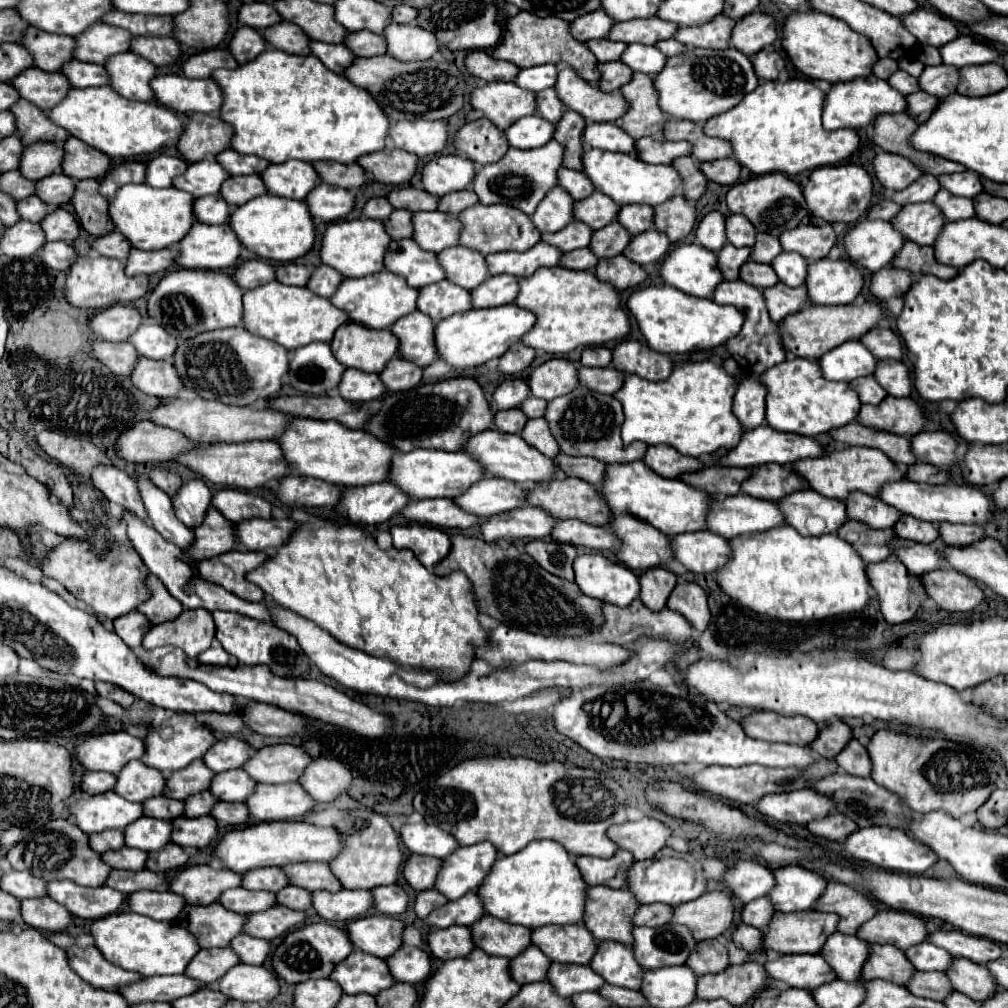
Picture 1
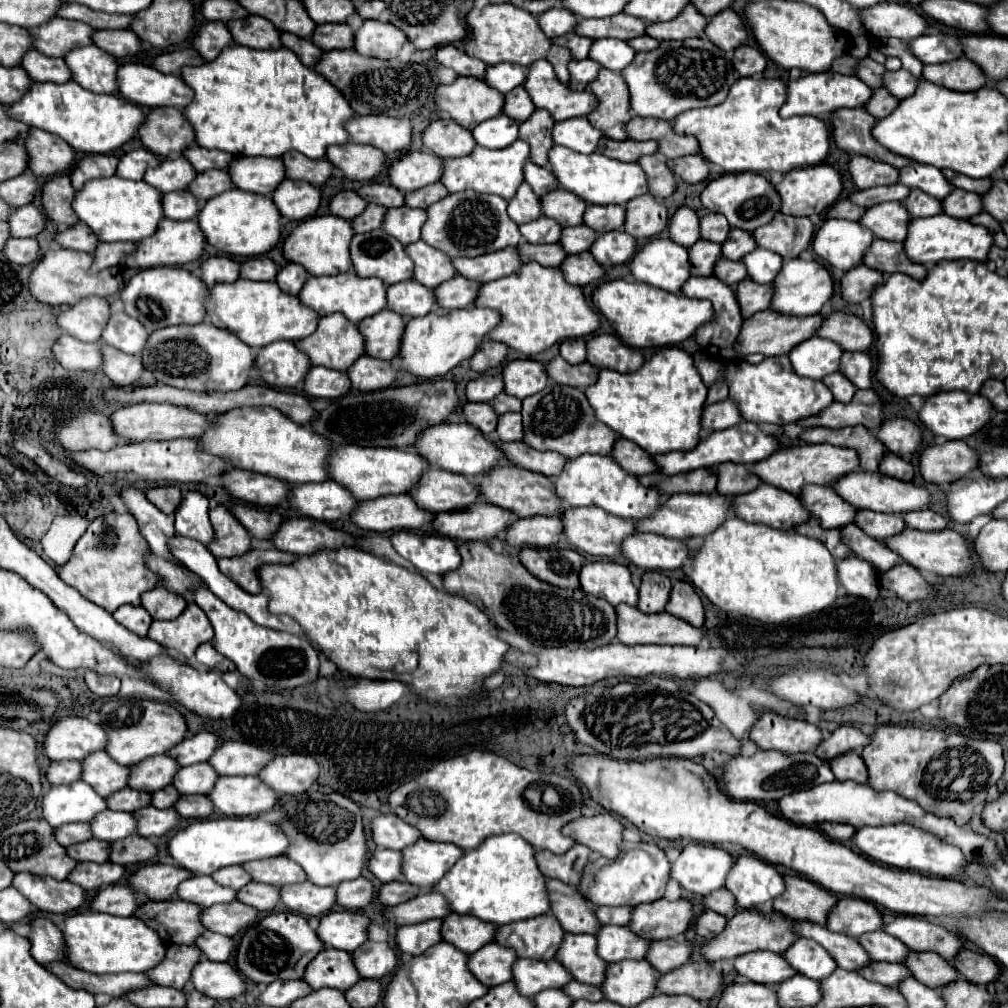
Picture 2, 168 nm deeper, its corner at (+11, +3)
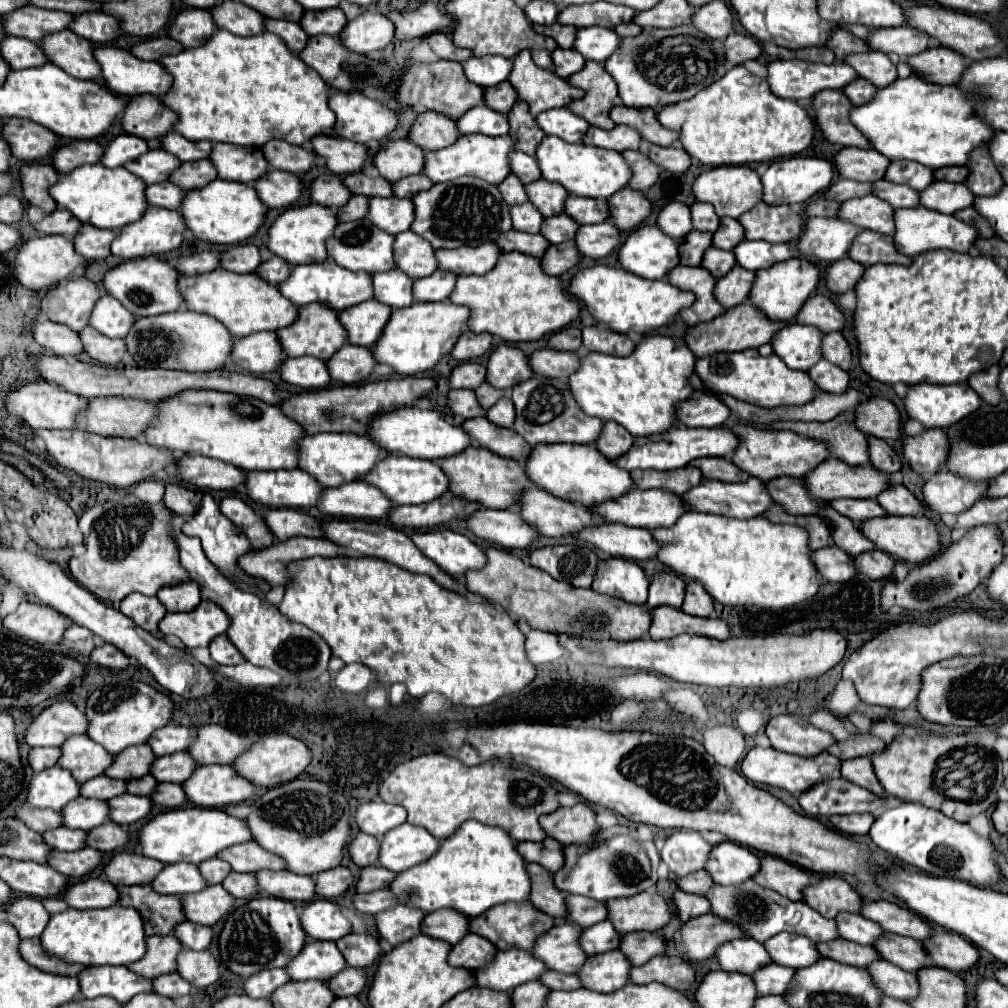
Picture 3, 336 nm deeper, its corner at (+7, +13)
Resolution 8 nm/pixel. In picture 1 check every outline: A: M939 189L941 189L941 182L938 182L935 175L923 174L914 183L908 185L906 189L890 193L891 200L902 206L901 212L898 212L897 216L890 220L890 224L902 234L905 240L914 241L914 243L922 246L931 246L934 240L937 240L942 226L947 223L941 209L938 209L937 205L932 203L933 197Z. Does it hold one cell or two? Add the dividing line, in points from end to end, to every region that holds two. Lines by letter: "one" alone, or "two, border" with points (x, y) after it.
A: two, border (931, 201), (925, 200), (902, 206)

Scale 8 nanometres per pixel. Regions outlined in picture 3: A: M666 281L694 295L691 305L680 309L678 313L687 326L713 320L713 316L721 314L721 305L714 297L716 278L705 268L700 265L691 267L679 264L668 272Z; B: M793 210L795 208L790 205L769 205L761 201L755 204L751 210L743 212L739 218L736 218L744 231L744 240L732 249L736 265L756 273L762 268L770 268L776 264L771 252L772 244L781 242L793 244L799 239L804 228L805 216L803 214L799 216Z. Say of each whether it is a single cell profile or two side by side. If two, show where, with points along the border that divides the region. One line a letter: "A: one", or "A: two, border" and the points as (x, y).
A: one
B: two, border (744, 239), (763, 240), (771, 245)

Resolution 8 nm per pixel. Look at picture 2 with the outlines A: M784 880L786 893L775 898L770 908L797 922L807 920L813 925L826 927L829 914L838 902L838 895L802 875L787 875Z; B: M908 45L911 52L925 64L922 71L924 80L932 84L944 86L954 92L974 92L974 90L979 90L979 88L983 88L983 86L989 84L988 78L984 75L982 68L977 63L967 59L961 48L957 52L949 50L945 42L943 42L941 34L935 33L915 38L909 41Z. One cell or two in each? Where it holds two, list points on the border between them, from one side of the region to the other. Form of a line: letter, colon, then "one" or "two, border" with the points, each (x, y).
A: one
B: two, border (964, 55), (943, 63), (925, 65)

